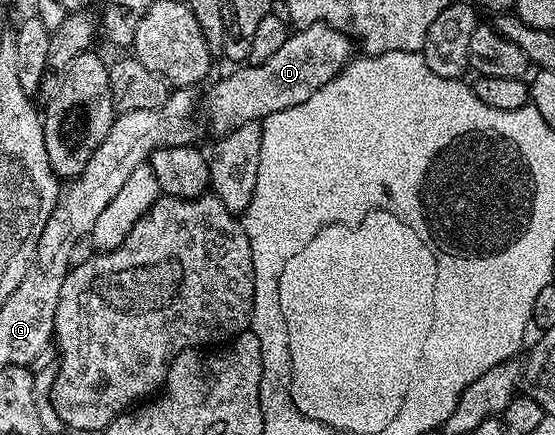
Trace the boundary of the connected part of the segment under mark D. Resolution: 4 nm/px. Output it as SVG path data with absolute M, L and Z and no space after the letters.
M311 24L293 31L266 62L237 67L237 72L222 77L209 90L208 97L202 100L209 126L221 137L230 130L238 130L238 126L255 124L265 116L278 114L278 110L298 106L298 102L310 98L314 90L333 80L350 63L354 56L352 48L353 41L347 34L328 24Z

